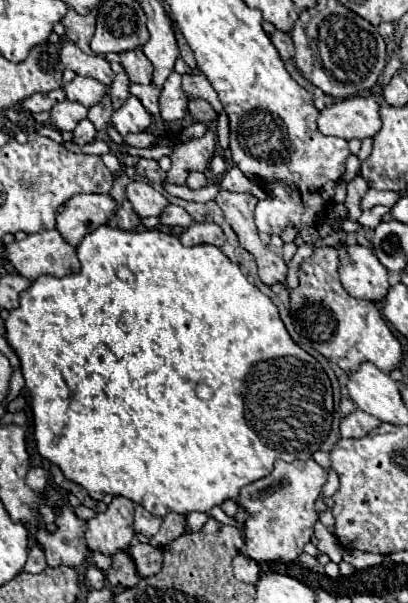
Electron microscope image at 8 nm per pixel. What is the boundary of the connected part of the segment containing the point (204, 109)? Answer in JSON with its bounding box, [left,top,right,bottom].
[189,99,217,123]

